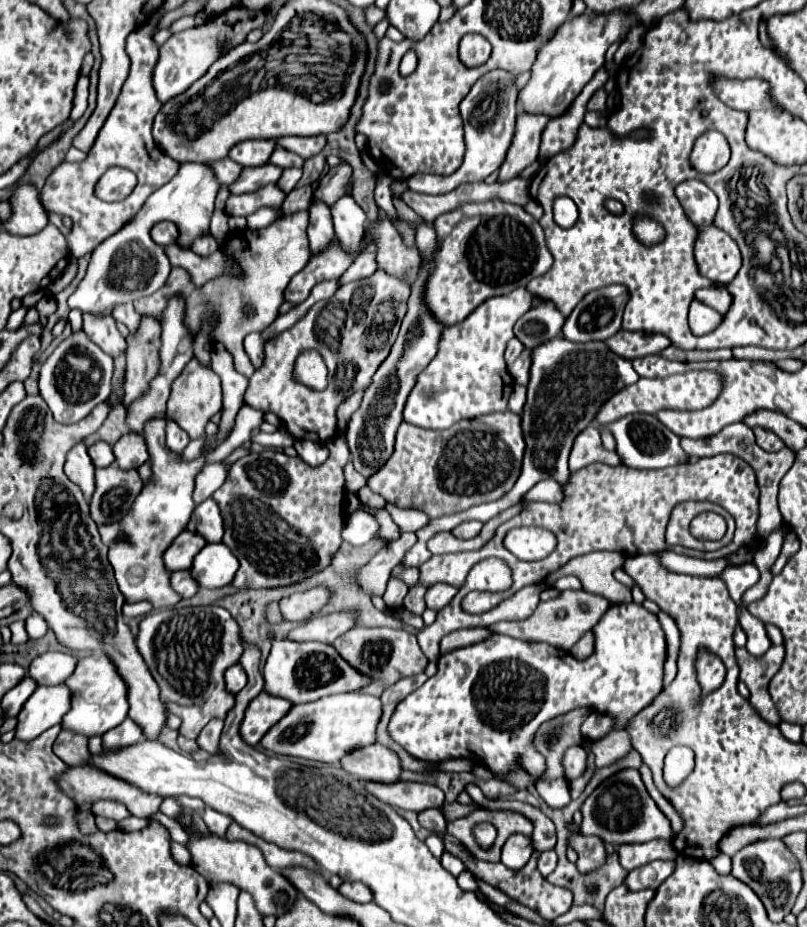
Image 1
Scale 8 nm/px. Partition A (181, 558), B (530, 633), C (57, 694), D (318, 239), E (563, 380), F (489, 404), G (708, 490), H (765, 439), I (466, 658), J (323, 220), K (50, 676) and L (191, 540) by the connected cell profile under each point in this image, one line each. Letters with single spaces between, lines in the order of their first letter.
A L
B
C
D J
E
F
G
H
I
K

